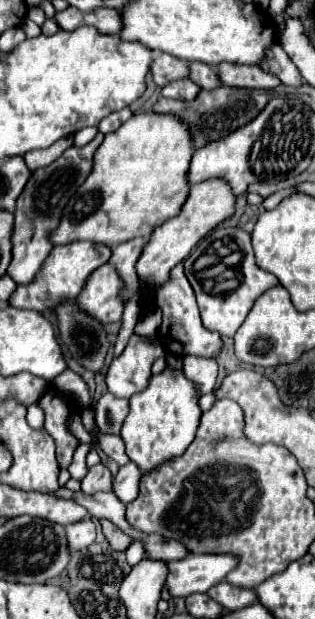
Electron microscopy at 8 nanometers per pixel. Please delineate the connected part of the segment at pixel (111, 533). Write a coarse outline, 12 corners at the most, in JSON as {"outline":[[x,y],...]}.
{"outline":[[100,519],[108,543],[114,549],[126,551],[132,537],[118,525]]}

